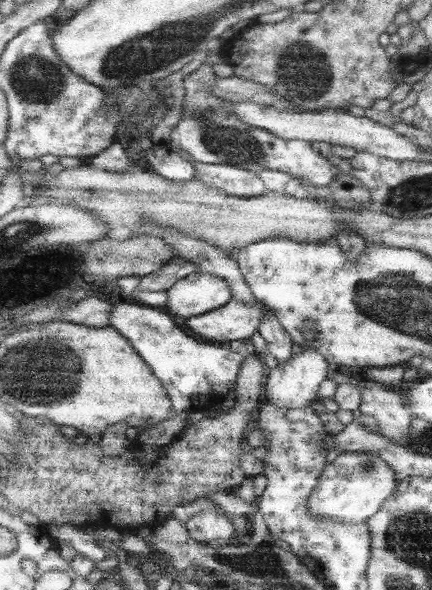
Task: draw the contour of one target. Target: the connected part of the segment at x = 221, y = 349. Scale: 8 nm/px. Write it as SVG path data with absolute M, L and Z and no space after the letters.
M128 303L114 304L111 326L135 344L156 376L163 380L172 397L175 416L213 410L230 390L237 390L239 374L250 350L234 352L225 343L192 336L166 310Z

